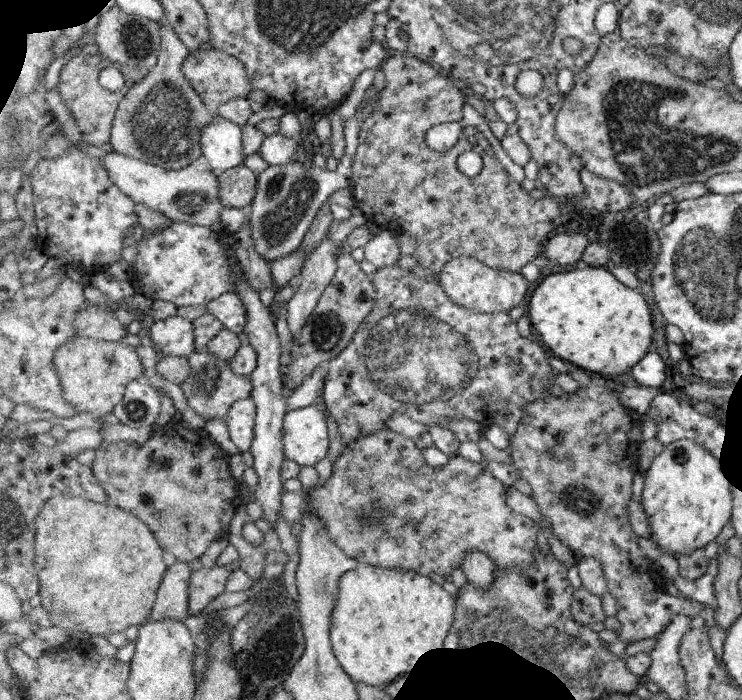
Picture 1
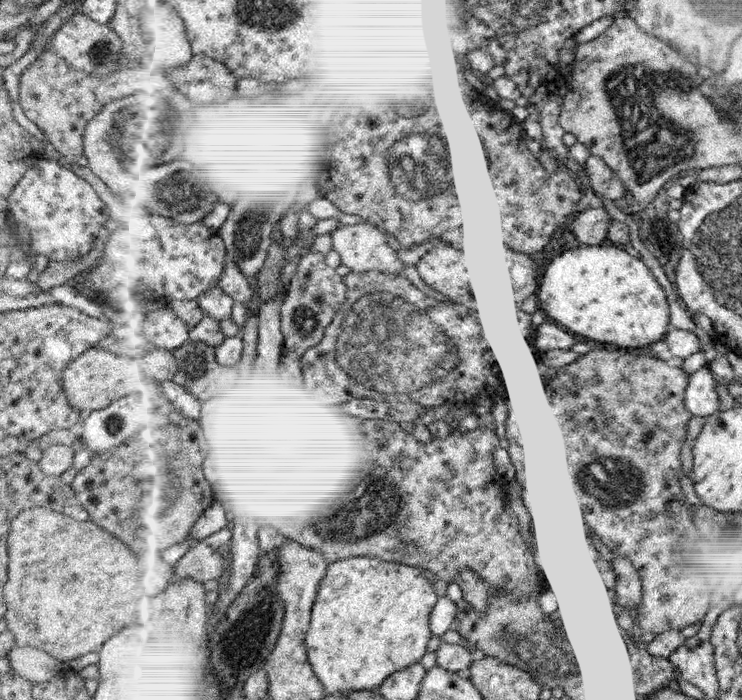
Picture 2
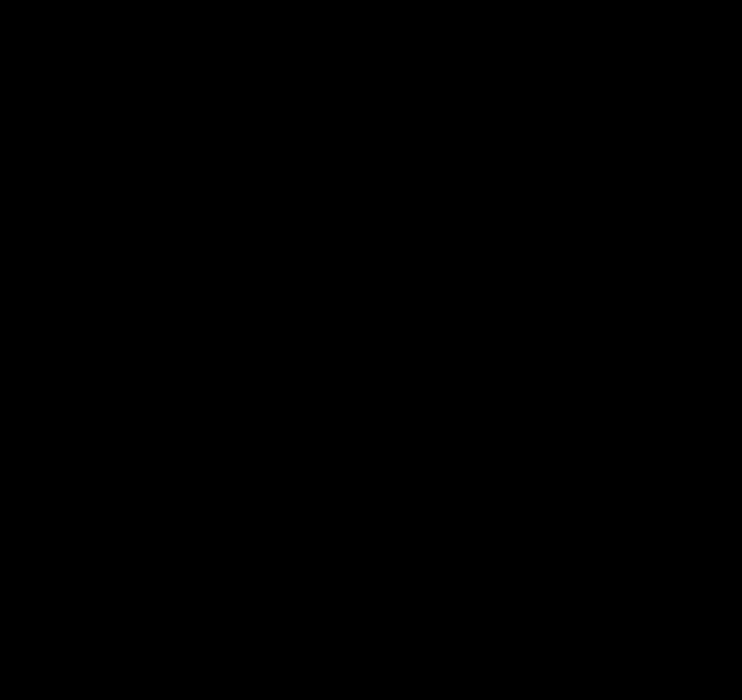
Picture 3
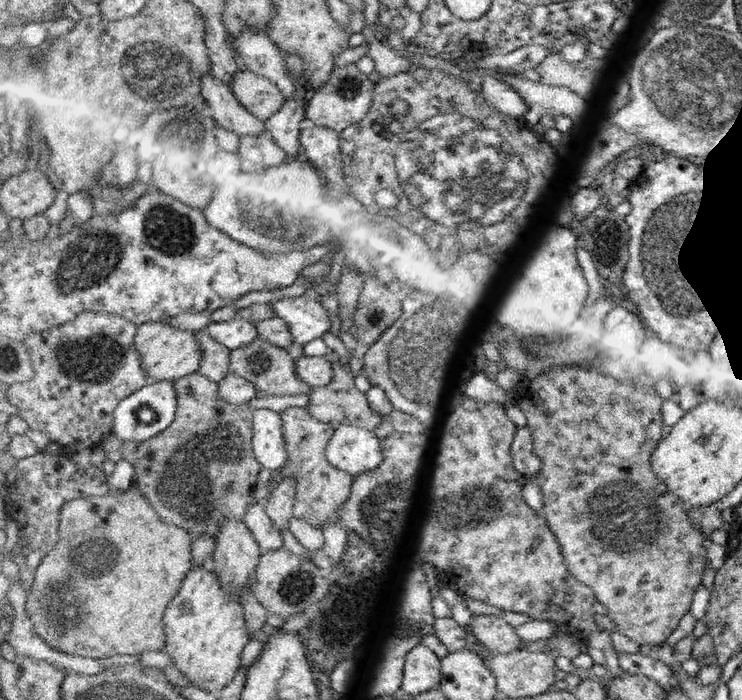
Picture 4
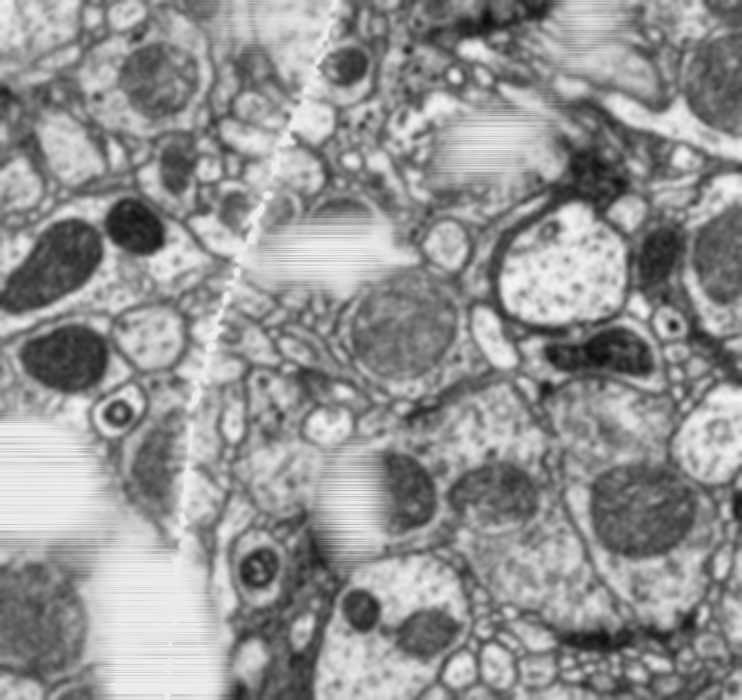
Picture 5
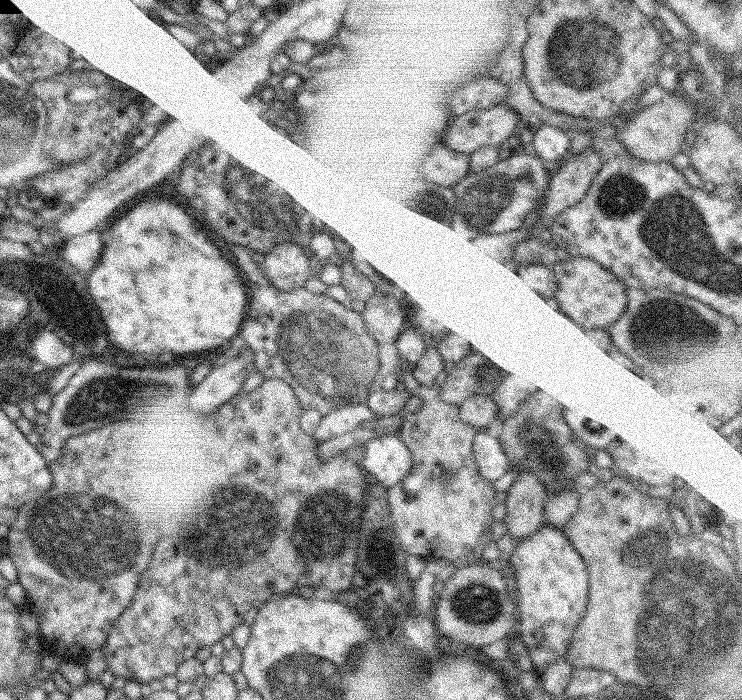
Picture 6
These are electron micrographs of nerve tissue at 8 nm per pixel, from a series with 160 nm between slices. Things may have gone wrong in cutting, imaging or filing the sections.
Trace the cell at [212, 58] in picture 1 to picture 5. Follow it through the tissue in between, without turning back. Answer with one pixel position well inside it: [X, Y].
[252, 106]

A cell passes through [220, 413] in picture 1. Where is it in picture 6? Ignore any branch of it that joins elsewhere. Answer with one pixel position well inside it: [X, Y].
[475, 375]

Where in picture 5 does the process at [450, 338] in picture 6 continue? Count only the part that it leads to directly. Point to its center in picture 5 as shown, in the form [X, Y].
[255, 304]

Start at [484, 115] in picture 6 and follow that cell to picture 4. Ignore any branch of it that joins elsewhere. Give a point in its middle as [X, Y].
[230, 114]

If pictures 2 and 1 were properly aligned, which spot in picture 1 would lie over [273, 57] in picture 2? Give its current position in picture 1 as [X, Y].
[291, 63]

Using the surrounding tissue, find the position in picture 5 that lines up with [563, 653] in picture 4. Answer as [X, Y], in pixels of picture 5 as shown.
[576, 645]

